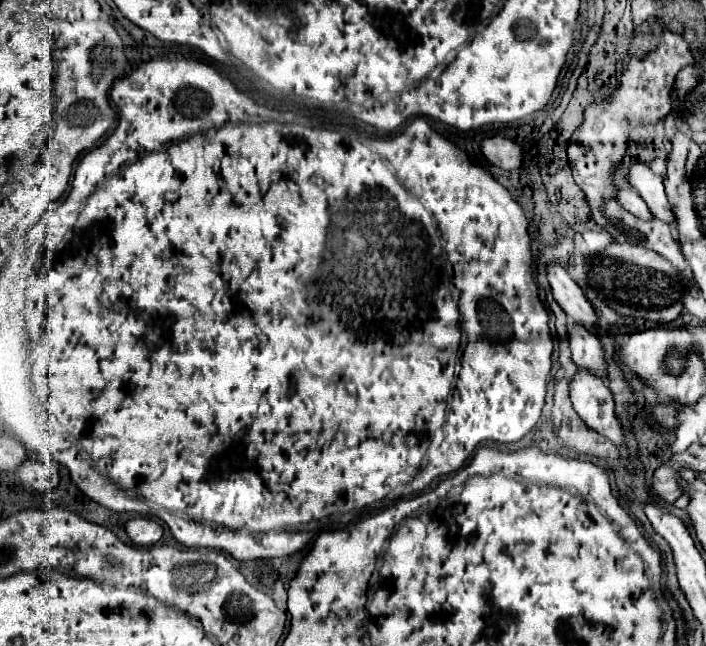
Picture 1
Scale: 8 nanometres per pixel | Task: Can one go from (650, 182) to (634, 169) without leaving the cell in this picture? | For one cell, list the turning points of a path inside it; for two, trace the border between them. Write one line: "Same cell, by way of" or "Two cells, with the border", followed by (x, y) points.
Same cell, by way of (642, 177)

